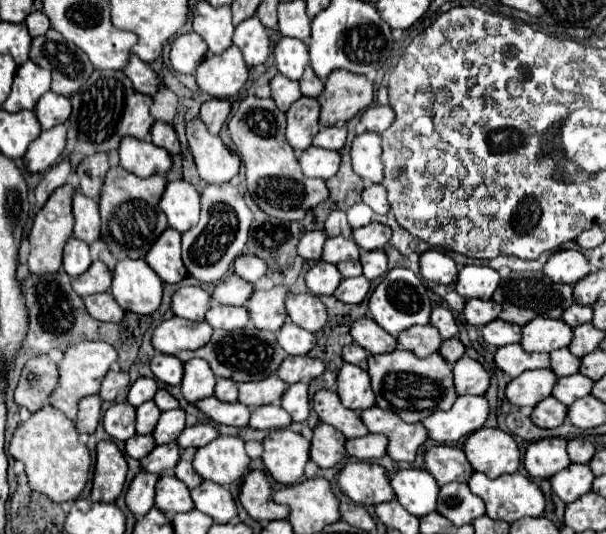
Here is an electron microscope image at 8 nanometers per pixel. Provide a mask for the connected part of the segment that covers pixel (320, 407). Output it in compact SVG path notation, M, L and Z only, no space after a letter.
M321 389L313 397L313 409L319 415L321 423L333 425L337 431L341 431L347 439L353 437L363 437L367 435L367 427L363 425L359 413L345 409L341 405L341 399L337 393Z

